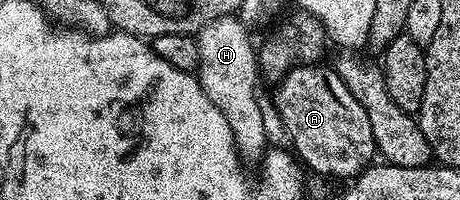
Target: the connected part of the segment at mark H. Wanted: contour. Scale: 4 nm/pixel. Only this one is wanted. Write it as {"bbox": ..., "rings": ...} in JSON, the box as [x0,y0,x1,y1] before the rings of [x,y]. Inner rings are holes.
{"bbox":[195,16,266,159],"rings":[[[226,16],[211,20],[202,30],[197,31],[199,64],[195,77],[207,100],[219,108],[223,120],[233,133],[233,143],[237,145],[238,155],[242,159],[260,159],[266,153],[265,114],[261,111],[261,102],[257,99],[257,78],[259,63],[255,42],[249,39],[250,27],[237,16]]]}

